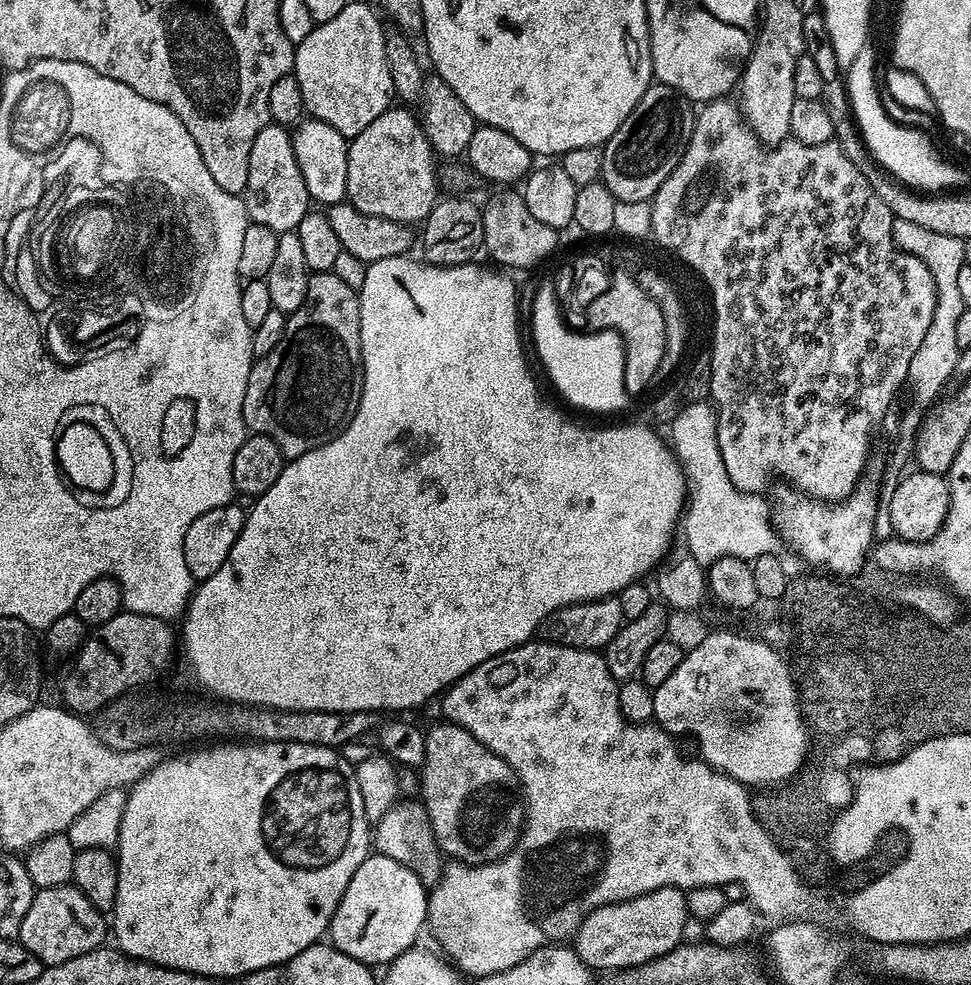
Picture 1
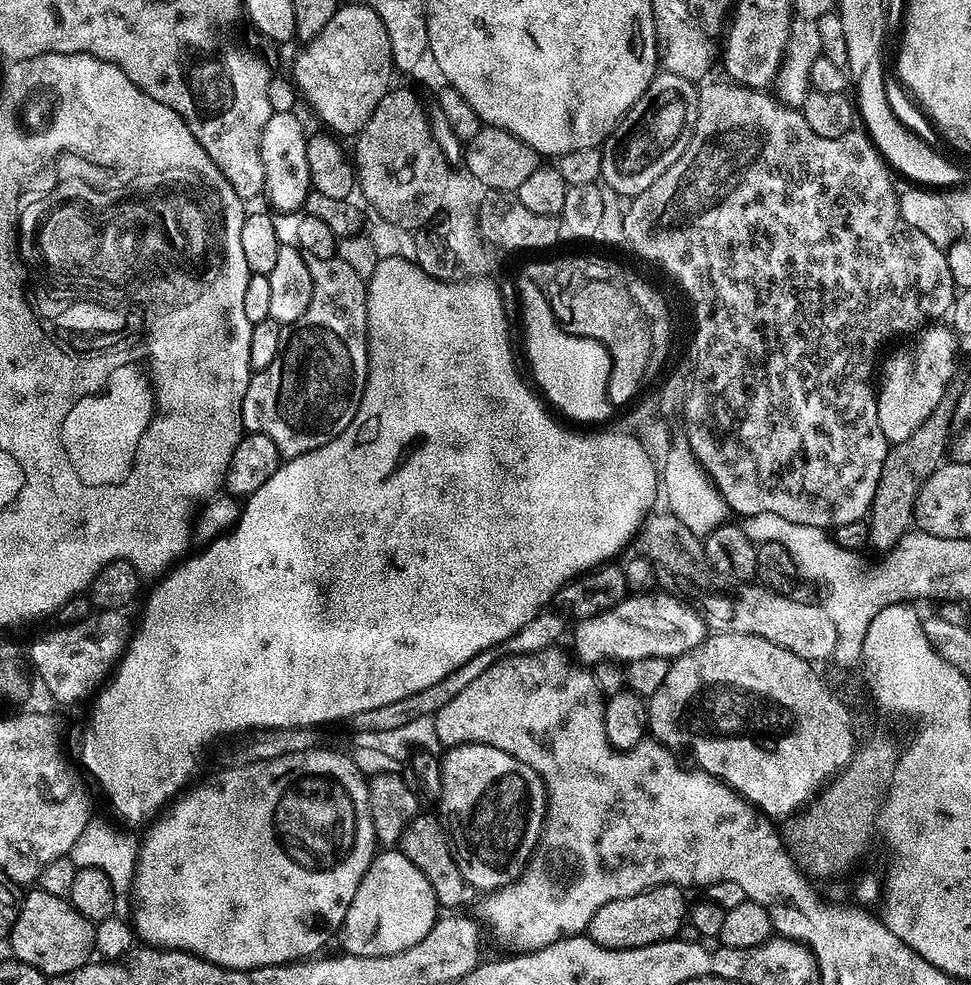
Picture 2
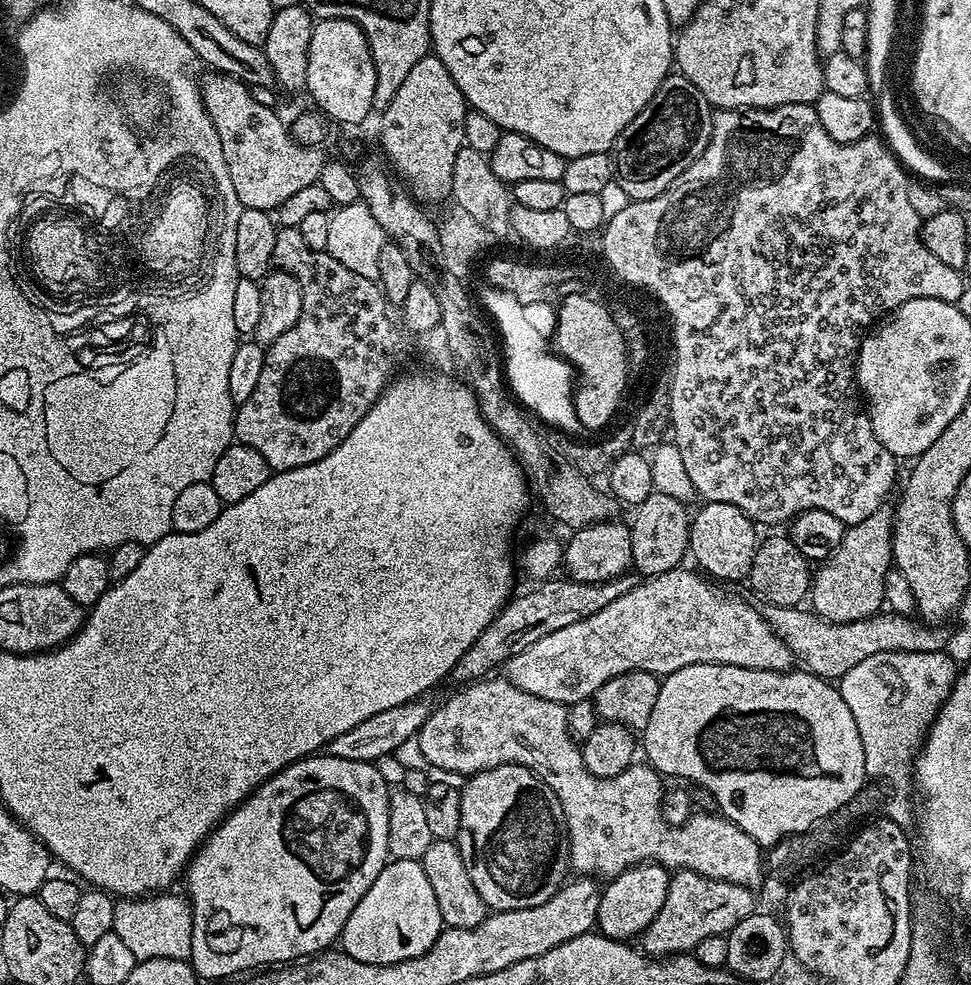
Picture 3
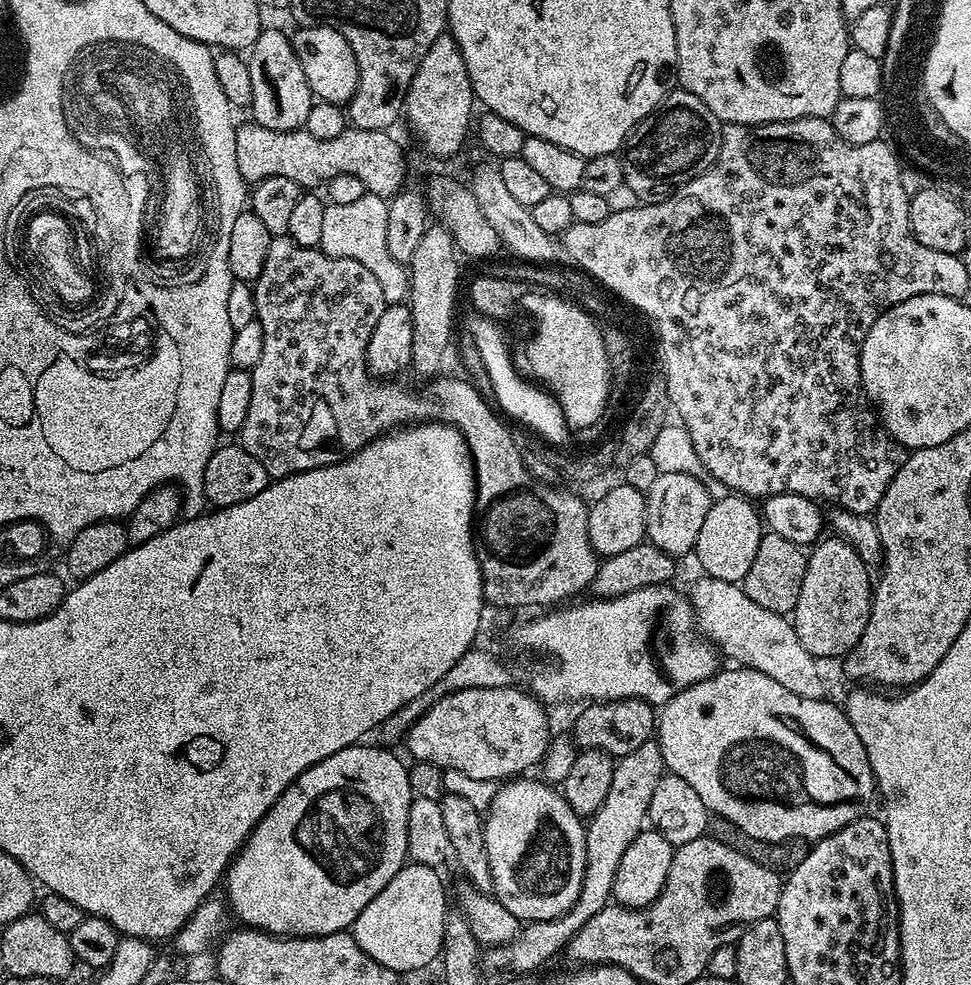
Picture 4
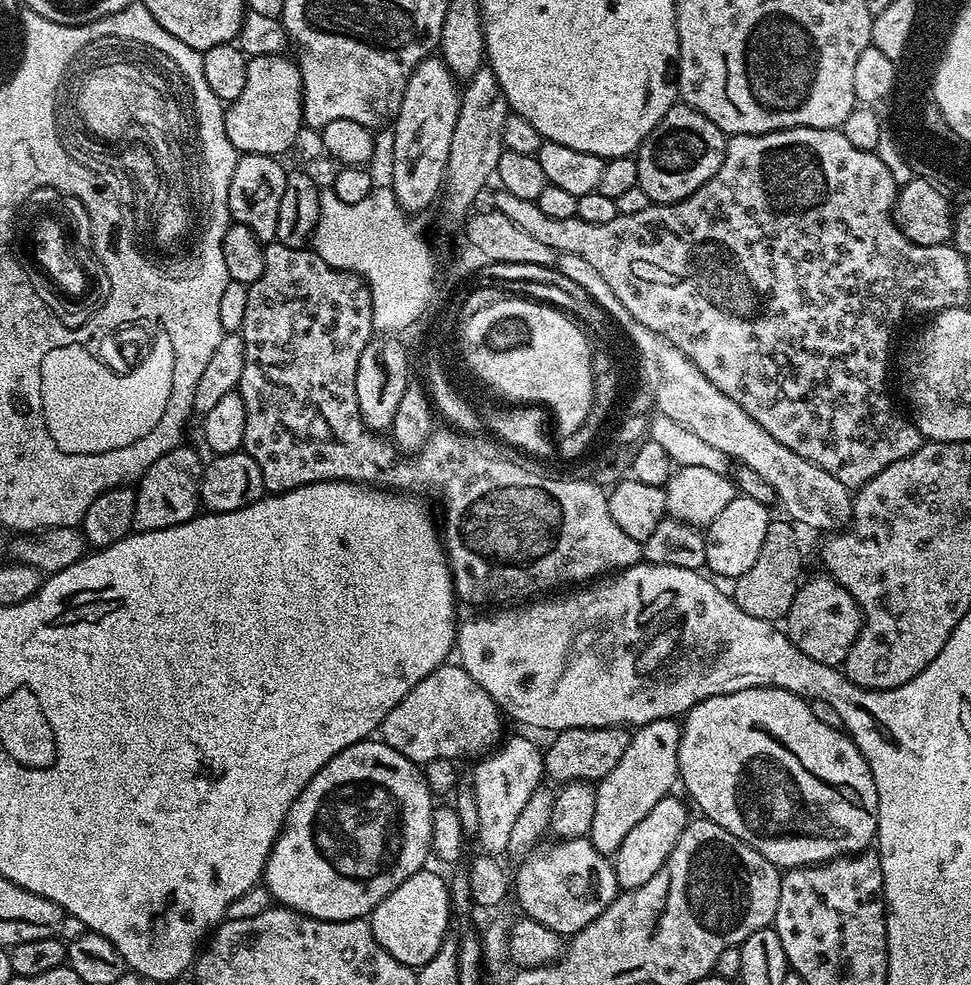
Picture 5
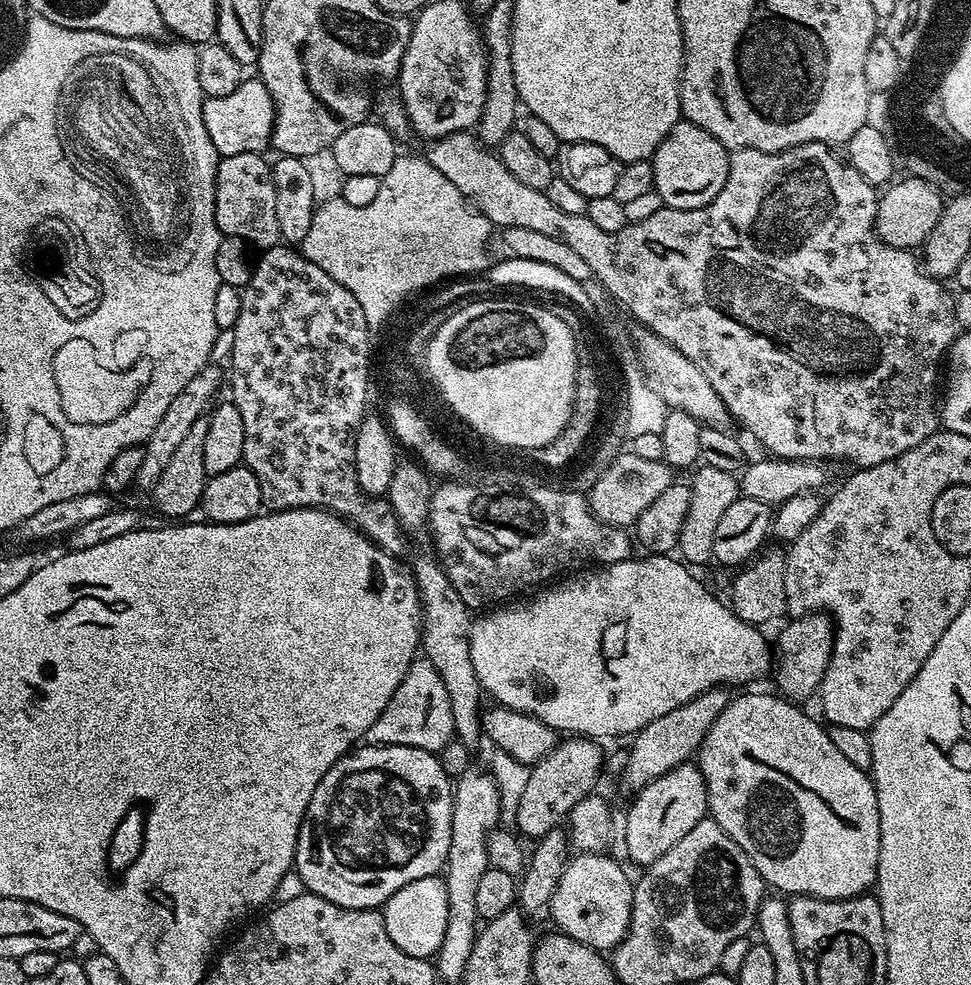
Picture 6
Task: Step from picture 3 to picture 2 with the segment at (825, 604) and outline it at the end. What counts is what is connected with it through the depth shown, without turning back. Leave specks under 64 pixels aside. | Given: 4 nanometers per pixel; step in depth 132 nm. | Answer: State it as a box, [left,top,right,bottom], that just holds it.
[867,396,955,550]

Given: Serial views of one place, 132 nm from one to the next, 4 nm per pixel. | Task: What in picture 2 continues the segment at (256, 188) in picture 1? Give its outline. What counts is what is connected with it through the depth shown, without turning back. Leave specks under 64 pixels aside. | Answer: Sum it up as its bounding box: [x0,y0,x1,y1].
[260,111,313,213]

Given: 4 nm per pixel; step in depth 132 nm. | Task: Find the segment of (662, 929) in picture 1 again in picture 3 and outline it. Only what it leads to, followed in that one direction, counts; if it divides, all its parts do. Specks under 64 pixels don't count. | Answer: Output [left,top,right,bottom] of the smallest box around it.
[596,862,670,942]

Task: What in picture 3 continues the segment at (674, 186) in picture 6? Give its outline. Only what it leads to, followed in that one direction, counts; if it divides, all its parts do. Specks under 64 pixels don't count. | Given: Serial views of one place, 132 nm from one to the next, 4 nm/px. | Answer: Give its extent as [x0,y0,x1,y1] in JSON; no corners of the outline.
[610,74,713,201]

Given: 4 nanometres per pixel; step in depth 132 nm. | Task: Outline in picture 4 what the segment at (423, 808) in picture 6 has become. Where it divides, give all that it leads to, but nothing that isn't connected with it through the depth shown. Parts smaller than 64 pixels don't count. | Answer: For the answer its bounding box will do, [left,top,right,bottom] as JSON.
[226,742,413,936]

